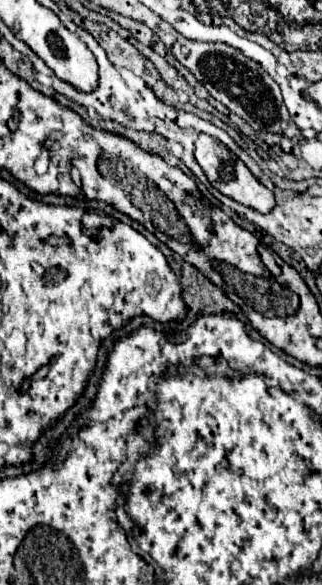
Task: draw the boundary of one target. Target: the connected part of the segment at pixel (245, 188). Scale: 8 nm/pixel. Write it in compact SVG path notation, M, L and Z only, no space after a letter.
M199 135L197 137L197 141L195 141L195 159L203 167L209 183L217 191L221 191L223 195L231 197L233 201L237 201L241 205L247 205L251 209L257 209L261 213L269 213L275 207L273 193L261 181L257 181L255 175L247 169L247 165L235 153L231 153L221 141L217 141L215 137L211 137L211 135Z

